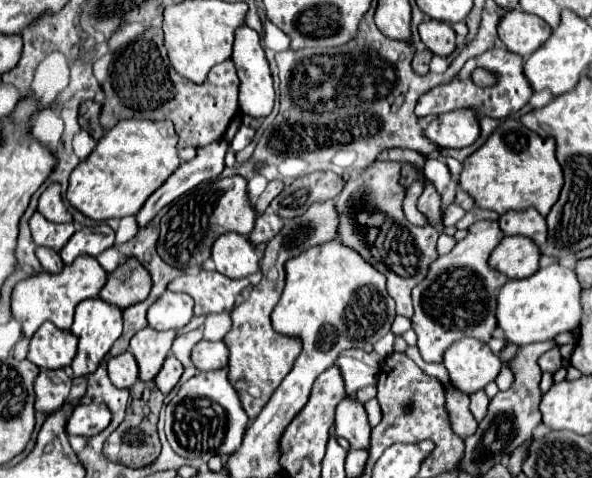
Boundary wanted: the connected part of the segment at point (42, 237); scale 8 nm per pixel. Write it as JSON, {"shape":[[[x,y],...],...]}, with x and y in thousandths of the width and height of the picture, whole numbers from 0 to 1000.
{"shape":[[[59,444],[52,452],[49,477],[52,477],[56,502],[59,502],[63,515],[79,515],[79,519],[90,519],[96,527],[113,510],[113,502],[127,485],[127,469],[123,464],[93,469],[93,464],[83,464],[79,456],[73,456],[66,444]]]}

